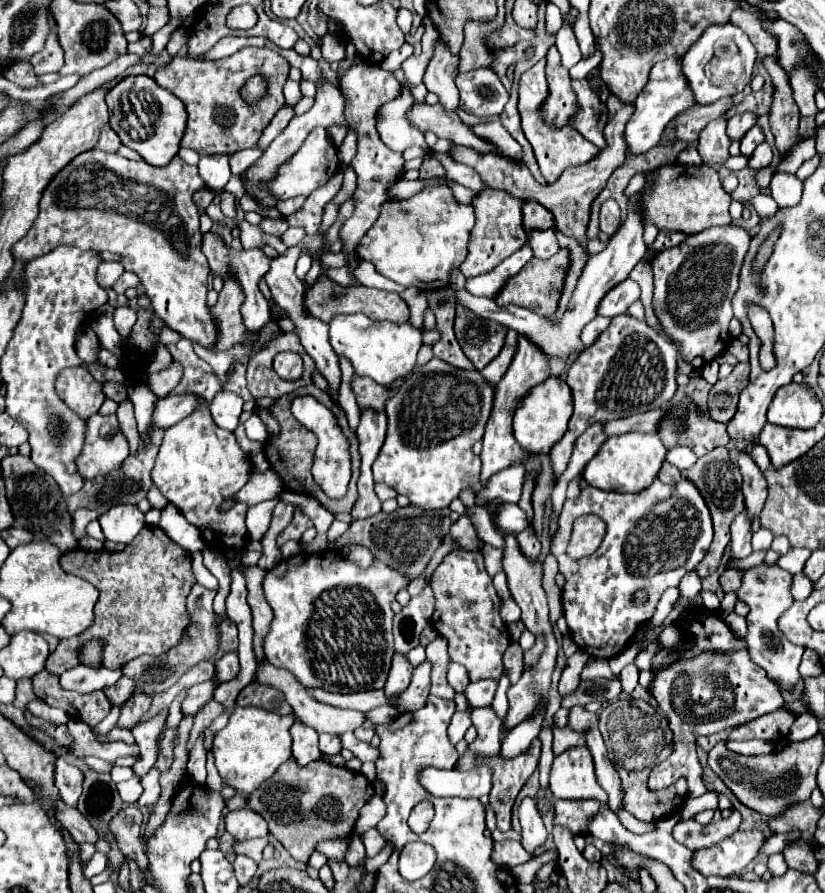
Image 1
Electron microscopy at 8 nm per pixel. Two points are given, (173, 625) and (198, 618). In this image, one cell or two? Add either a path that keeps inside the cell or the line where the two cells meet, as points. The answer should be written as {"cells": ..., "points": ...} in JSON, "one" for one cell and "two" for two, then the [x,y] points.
{"cells":"two","points":[[131,660],[145,654],[155,656],[165,654],[165,652],[168,652],[179,643],[189,623],[186,599],[194,583],[196,583]]}

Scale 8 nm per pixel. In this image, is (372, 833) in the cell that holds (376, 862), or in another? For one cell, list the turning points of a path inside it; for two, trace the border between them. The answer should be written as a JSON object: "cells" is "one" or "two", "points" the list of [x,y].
{"cells":"two","points":[[367,857],[373,857],[374,855],[377,855],[378,851],[381,851],[385,847],[386,841]]}

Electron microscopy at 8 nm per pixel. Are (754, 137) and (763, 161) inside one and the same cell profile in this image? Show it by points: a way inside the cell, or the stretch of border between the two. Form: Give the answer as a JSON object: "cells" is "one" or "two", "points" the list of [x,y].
{"cells":"two","points":[[749,157],[752,156],[757,146],[766,141]]}

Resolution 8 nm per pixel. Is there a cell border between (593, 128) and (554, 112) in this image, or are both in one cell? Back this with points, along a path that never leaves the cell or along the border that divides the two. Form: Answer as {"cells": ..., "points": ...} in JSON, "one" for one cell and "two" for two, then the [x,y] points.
{"cells":"two","points":[[570,125],[571,116],[574,114],[574,111],[577,111],[576,97],[574,97],[574,92],[571,88],[572,80]]}

